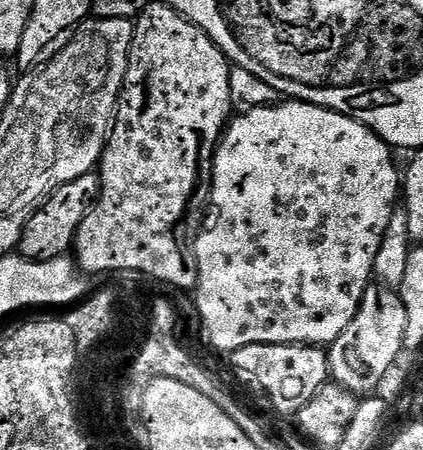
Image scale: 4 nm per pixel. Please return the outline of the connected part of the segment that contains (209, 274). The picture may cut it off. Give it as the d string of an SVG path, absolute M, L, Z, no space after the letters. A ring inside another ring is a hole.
M289 98L284 102L268 104L266 108L250 108L230 119L213 156L213 190L209 193L209 204L217 211L217 217L206 232L197 236L197 312L201 315L201 324L205 327L205 336L211 347L232 354L252 344L330 346L343 334L355 318L363 294L374 279L375 254L379 254L379 242L383 242L391 214L399 204L403 176L399 168L397 172L393 156L394 149L355 118L318 104L308 104L305 100Z

